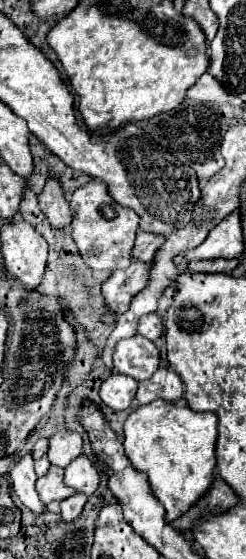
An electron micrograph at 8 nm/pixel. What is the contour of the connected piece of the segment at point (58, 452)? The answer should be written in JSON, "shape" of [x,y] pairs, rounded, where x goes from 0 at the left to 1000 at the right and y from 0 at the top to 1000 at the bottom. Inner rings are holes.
{"shape":[[[248,769],[199,784],[199,826],[264,837],[337,809],[337,784],[313,773]]]}

